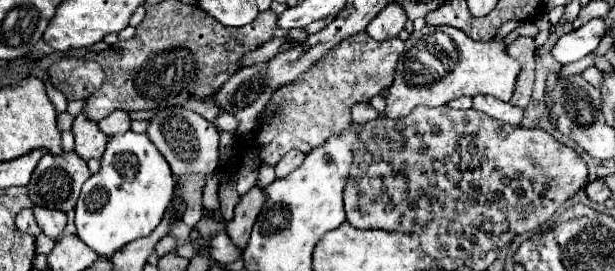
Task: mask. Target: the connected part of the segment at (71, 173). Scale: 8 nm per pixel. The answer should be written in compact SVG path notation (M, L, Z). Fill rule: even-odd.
M64 152L64 154L48 154L42 158L32 172L32 180L28 184L28 198L32 200L34 206L42 208L52 208L52 210L62 210L70 212L76 206L78 194L82 184L90 178L90 170L82 158L78 158L76 152Z

